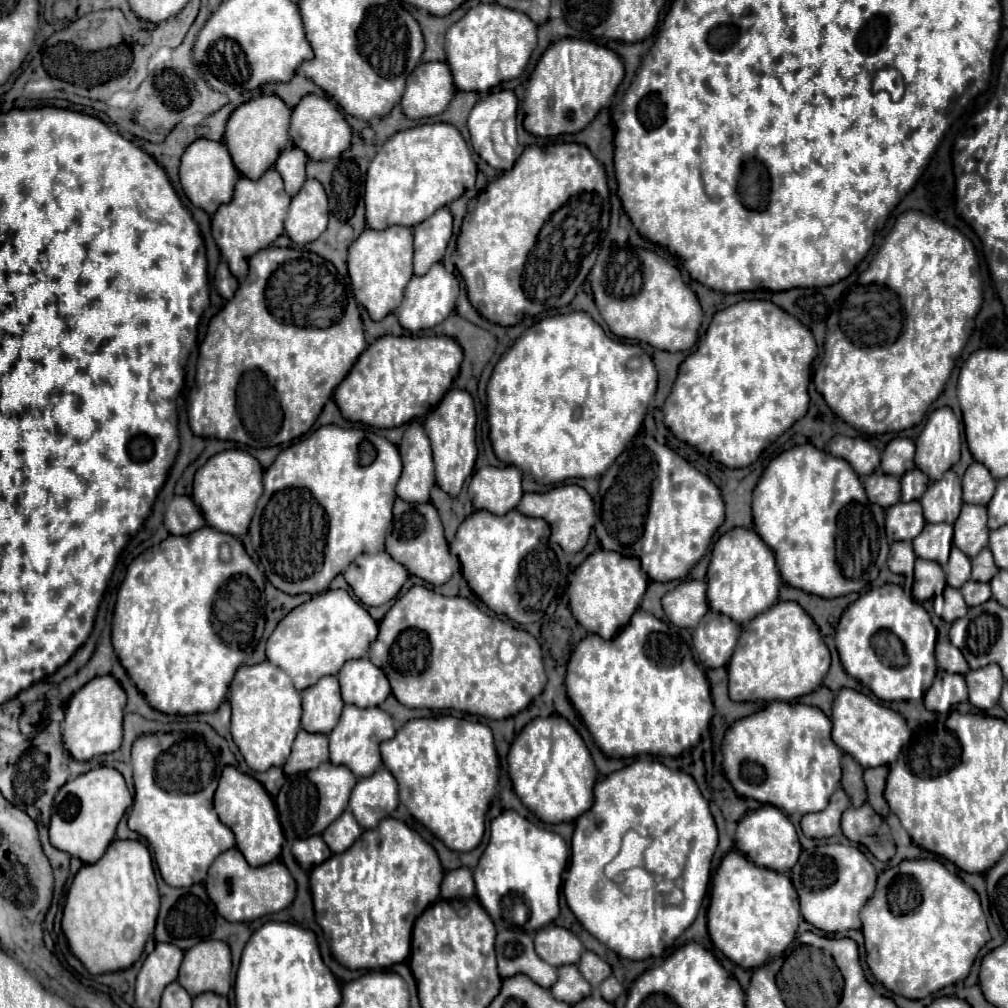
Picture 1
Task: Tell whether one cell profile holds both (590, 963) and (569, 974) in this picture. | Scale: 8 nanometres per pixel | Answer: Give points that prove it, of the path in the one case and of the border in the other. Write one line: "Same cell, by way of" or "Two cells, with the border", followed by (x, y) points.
Two cells, with the border (577, 964), (579, 971), (583, 974), (583, 977), (586, 978), (586, 980), (591, 984), (592, 990), (594, 992)

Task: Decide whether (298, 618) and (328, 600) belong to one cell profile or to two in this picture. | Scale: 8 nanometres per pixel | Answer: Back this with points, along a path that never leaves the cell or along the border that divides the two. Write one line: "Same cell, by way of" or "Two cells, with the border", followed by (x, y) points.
Same cell, by way of (313, 607)

